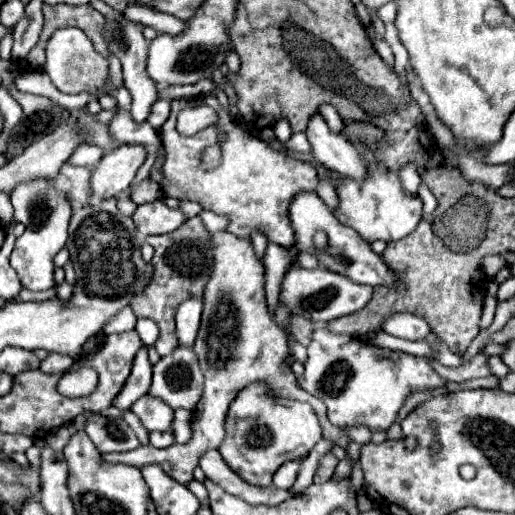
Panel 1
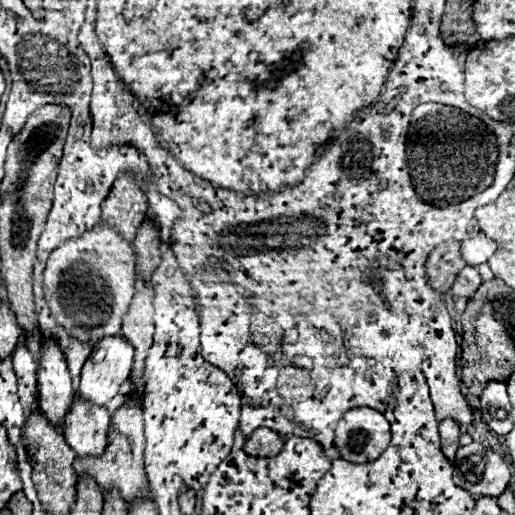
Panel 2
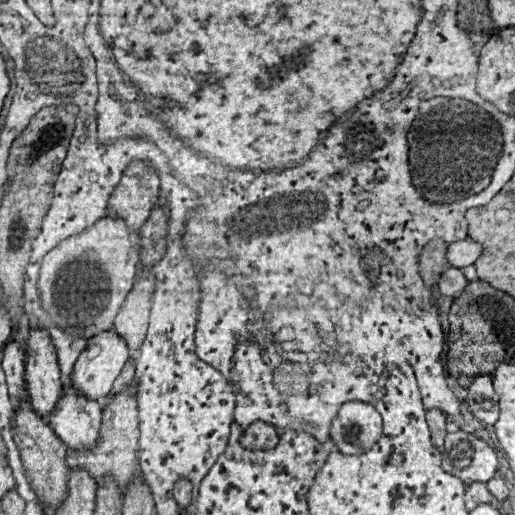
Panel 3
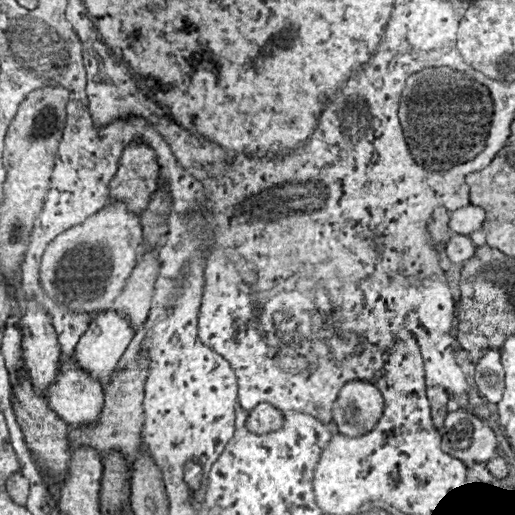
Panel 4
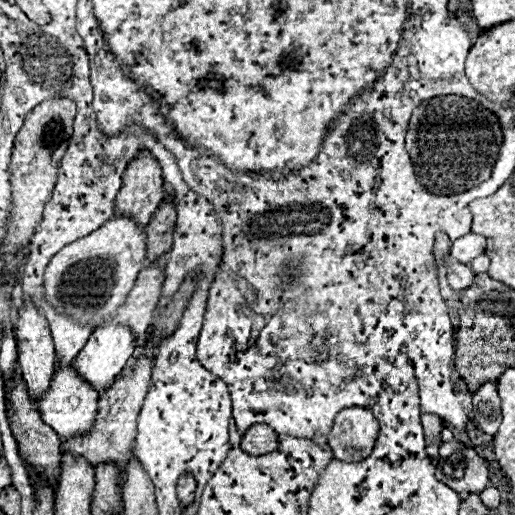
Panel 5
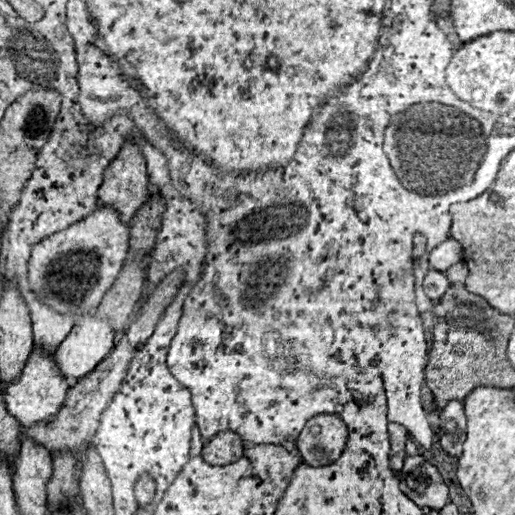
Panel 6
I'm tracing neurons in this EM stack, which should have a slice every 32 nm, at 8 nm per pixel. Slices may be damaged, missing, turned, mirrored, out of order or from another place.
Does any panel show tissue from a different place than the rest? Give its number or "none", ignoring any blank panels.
1

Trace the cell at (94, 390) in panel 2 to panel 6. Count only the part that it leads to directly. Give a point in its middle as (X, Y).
(88, 343)

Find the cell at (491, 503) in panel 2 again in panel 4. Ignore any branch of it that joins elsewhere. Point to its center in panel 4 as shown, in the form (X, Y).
(478, 475)

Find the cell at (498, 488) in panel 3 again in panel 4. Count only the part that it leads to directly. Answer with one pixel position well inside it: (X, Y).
(498, 468)

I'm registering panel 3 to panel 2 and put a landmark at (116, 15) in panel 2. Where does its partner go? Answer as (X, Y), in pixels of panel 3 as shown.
(121, 17)

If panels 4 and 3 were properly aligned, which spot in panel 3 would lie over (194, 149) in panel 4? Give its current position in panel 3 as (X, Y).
(198, 163)

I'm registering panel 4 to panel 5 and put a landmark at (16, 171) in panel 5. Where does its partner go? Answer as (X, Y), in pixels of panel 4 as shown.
(12, 158)

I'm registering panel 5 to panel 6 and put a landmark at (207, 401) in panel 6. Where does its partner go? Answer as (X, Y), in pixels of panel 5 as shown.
(241, 392)

